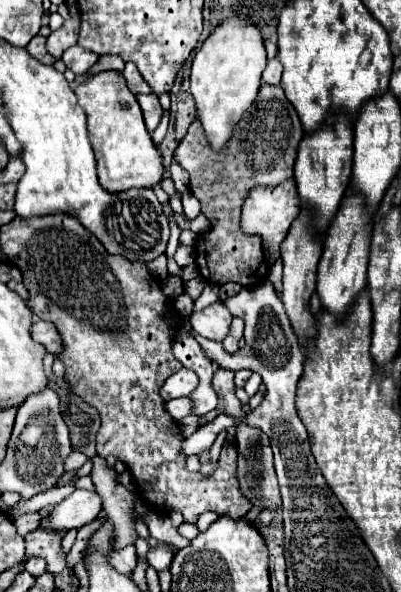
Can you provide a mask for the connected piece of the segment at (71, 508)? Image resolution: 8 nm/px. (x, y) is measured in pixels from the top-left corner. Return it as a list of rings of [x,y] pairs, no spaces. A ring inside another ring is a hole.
[[[76,489],[72,495],[68,495],[60,505],[54,507],[50,513],[50,519],[46,521],[46,527],[58,531],[58,529],[80,529],[88,523],[92,523],[102,511],[102,499],[96,491],[84,491]]]

